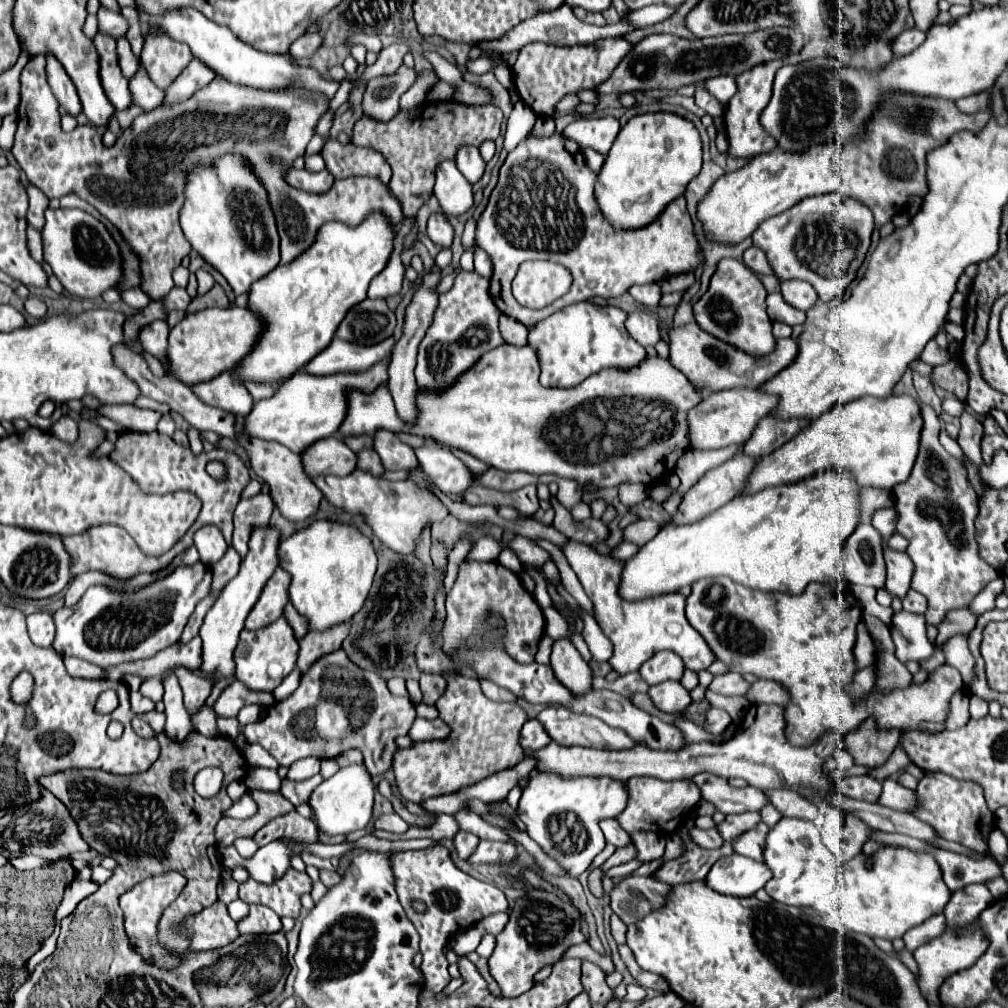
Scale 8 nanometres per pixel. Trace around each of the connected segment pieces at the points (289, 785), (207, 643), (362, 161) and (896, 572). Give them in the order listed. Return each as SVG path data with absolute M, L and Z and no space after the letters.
M316 774L316 776L312 776L310 780L304 780L304 782L292 782L292 780L282 780L282 794L294 804L294 806L300 806L300 804L304 804L308 798L310 798L310 794L314 792L314 788L318 788L318 784L322 784L322 776L320 774Z
M262 526L256 528L250 536L250 550L246 554L246 558L242 560L240 572L226 584L226 588L222 590L220 598L214 602L214 606L208 610L204 624L200 628L200 638L202 638L202 666L200 670L206 674L212 674L212 680L218 682L224 676L232 676L234 674L234 648L238 644L238 634L244 628L244 620L250 614L250 610L254 608L258 596L262 594L262 588L266 586L266 582L270 580L270 576L274 574L274 570L280 566L280 558L278 558L278 546L280 546L280 530L276 526Z
M330 138L320 154L326 162L326 168L330 168L334 180L350 176L374 176L382 184L388 184L392 178L392 170L386 158L372 148L360 148L350 142L340 144L338 140Z
M884 546L884 554L886 554L886 568L888 568L884 588L892 596L904 598L906 592L910 590L910 578L914 572L914 564L906 556L906 552L894 552L888 546Z

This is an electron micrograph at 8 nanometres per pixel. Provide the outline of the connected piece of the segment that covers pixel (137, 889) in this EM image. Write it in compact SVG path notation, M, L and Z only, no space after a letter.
M166 872L166 874L158 874L158 876L150 876L144 882L146 886L134 886L130 888L126 894L120 896L120 908L124 912L124 930L126 936L130 936L130 944L134 946L134 950L148 960L150 964L164 968L164 970L174 970L180 964L180 956L168 952L160 942L158 942L158 922L162 918L162 912L178 898L178 894L184 890L186 886L186 878L180 872Z

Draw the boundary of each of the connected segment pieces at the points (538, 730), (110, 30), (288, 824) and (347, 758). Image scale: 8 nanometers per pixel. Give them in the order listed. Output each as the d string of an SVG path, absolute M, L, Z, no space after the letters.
M528 720L522 726L522 734L520 734L520 744L526 752L536 752L538 748L544 748L546 744L550 744L550 736L546 734L546 730L542 728L542 724L538 724L538 720Z
M106 8L98 10L98 24L100 24L100 32L106 32L114 38L122 38L128 32L128 22L124 20L124 16L110 12Z
M296 810L280 816L280 820L268 822L262 830L256 832L254 840L258 846L266 846L278 838L292 838L300 842L318 842L318 830L312 820L302 818Z
M357 749L347 750L336 757L340 767L350 765L353 762L364 764L363 755Z

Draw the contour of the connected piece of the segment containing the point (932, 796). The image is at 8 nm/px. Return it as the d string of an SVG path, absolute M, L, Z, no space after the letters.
M928 772L916 788L916 818L930 824L934 832L948 840L958 842L978 854L988 852L988 837L996 828L996 816L986 806L982 788L974 782L956 780L942 772Z

